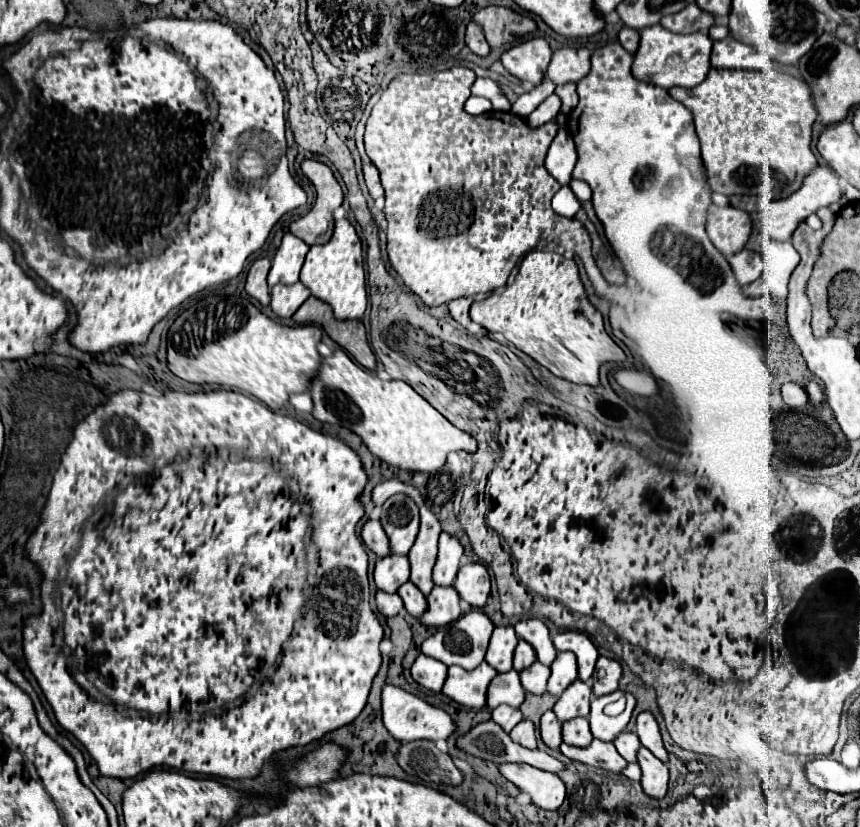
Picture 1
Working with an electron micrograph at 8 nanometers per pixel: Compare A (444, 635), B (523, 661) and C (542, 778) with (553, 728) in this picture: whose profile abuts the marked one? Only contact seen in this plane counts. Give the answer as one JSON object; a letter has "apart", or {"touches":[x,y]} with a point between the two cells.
{"A":"apart","B":"apart","C":"apart"}

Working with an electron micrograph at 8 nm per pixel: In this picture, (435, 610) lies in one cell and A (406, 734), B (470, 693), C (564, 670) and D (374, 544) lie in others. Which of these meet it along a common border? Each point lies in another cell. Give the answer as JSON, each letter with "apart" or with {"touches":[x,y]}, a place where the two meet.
{"A":"apart","B":"apart","C":"apart","D":"apart"}

